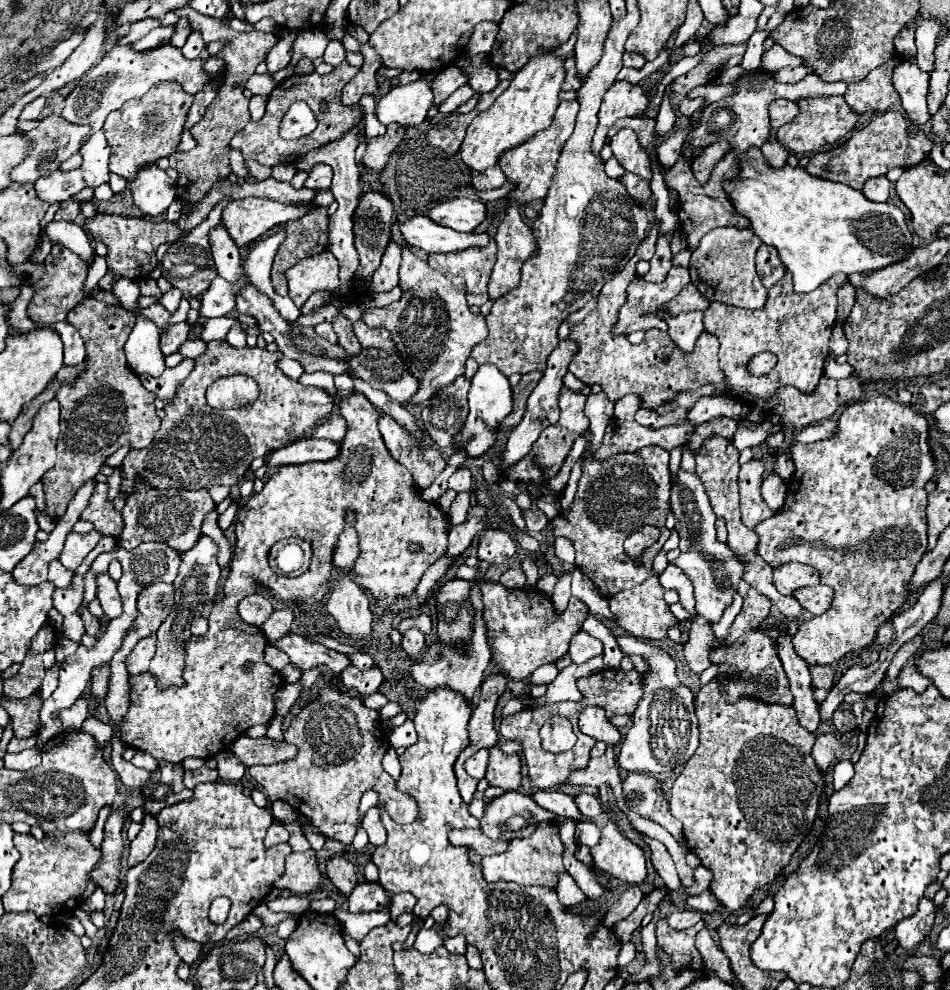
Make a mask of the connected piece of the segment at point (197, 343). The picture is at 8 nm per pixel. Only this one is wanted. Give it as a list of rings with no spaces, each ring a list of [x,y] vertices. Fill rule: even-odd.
[[[188,339],[181,345],[178,352],[183,357],[187,357],[187,359],[195,359],[195,357],[199,357],[205,351],[205,347],[207,347],[207,343],[201,341],[201,339]],[[185,347],[189,347],[189,351],[183,351]]]

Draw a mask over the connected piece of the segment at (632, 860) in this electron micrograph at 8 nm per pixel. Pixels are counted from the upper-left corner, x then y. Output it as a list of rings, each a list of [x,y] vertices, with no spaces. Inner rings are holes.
[[[603,785],[597,793],[597,799],[601,801],[603,809],[611,813],[609,823],[601,829],[599,845],[591,849],[593,857],[593,869],[607,873],[609,877],[615,877],[629,885],[643,883],[647,869],[645,869],[645,855],[641,847],[631,843],[627,837],[621,835],[621,831],[615,825],[613,811],[607,805],[607,787]]]

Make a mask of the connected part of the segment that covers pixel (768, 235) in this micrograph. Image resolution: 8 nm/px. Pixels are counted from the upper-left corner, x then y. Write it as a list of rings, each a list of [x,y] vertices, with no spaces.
[[[747,149],[739,159],[739,175],[723,183],[723,189],[733,203],[735,211],[749,219],[749,229],[765,243],[777,249],[781,263],[793,275],[793,285],[797,293],[809,293],[827,281],[833,273],[871,273],[879,271],[899,259],[903,259],[913,249],[913,233],[905,223],[905,215],[889,203],[867,201],[861,191],[847,189],[845,185],[813,177],[801,167],[783,165],[779,169],[771,167],[761,149]]]

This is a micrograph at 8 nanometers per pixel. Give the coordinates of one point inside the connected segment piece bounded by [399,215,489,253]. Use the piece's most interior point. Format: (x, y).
(420, 232)

